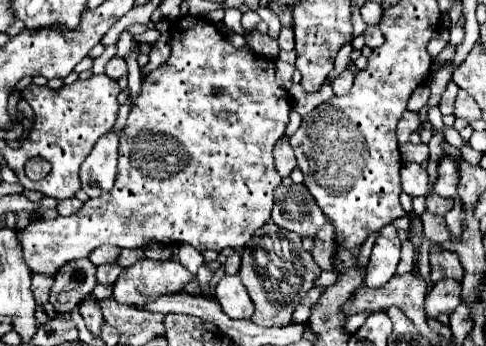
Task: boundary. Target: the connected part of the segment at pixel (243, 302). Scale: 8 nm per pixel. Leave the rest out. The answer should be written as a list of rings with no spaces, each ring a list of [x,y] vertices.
[[[239,275],[221,277],[215,289],[215,295],[219,299],[221,309],[231,319],[249,319],[253,315],[253,301],[249,299]]]

